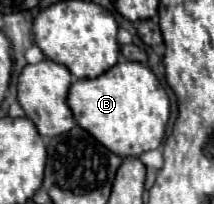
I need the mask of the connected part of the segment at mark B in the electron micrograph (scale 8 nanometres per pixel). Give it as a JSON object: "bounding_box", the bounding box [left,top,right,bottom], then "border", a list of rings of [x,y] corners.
{"bounding_box":[67,60,171,158],"border":[[[127,60],[117,62],[93,80],[75,80],[69,88],[67,104],[81,128],[123,158],[141,156],[147,150],[159,148],[171,116],[169,96],[151,68]]]}

